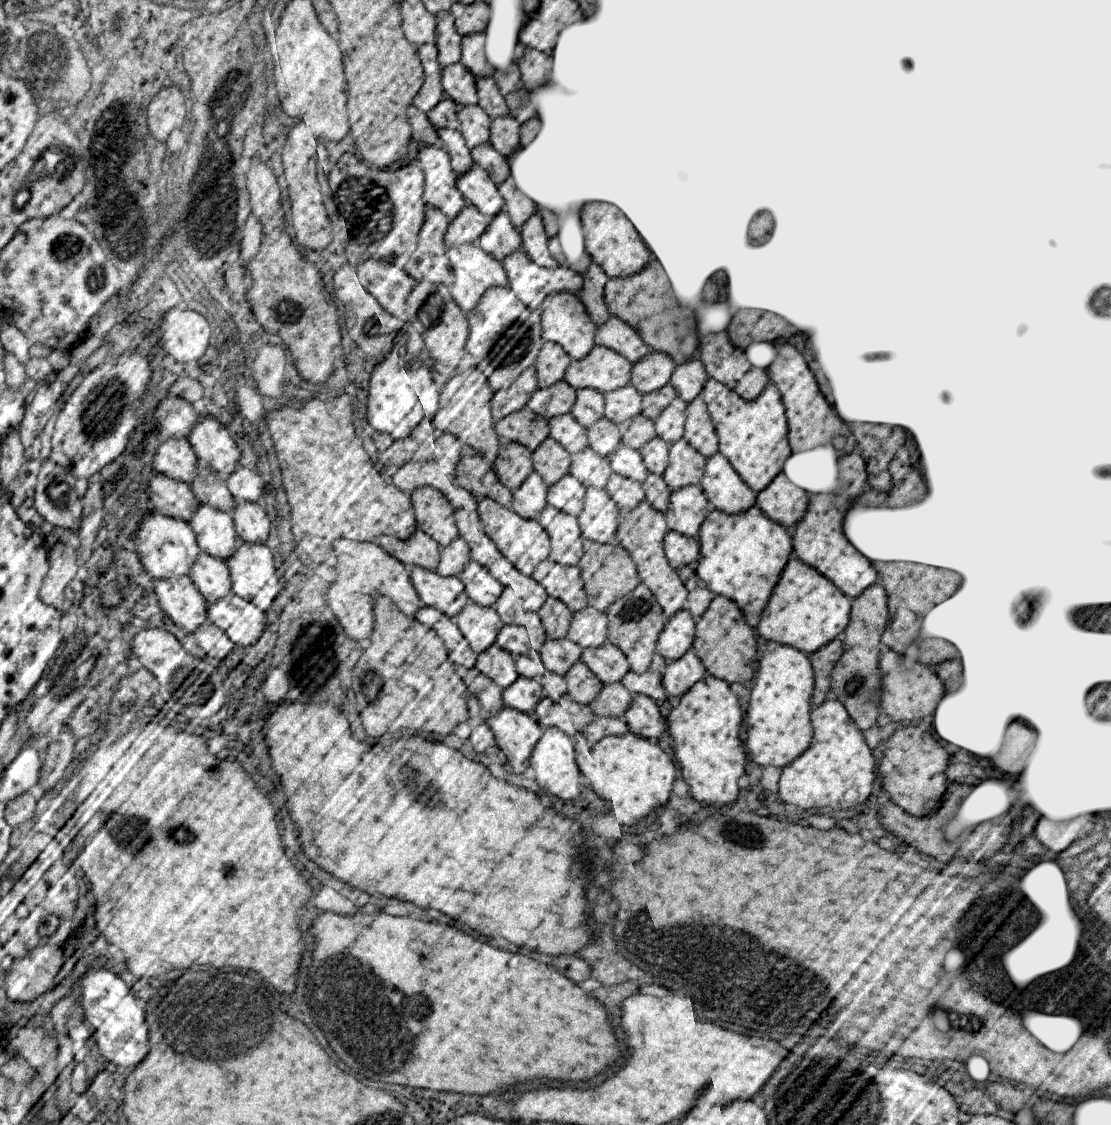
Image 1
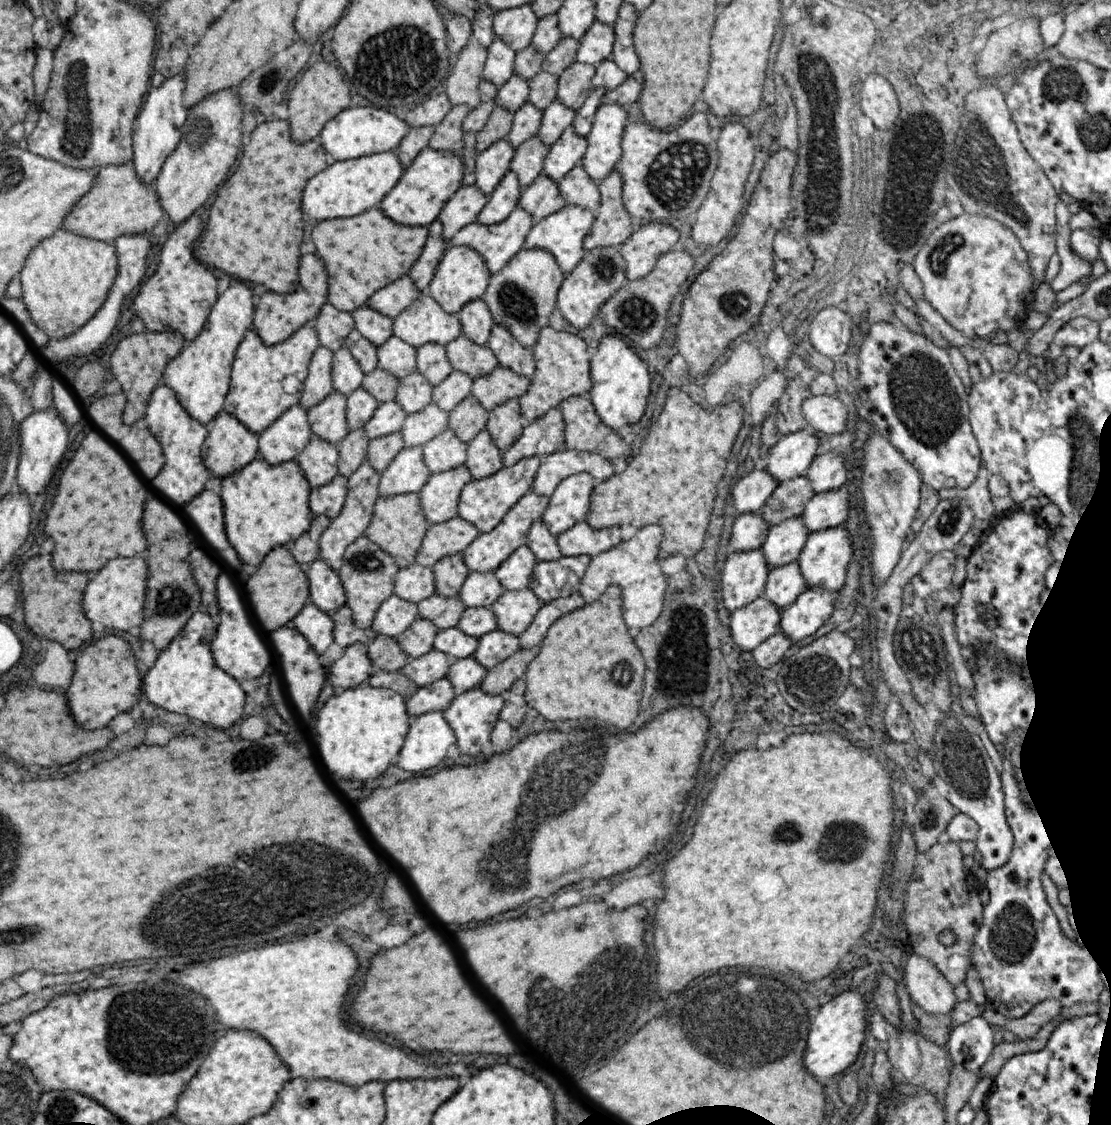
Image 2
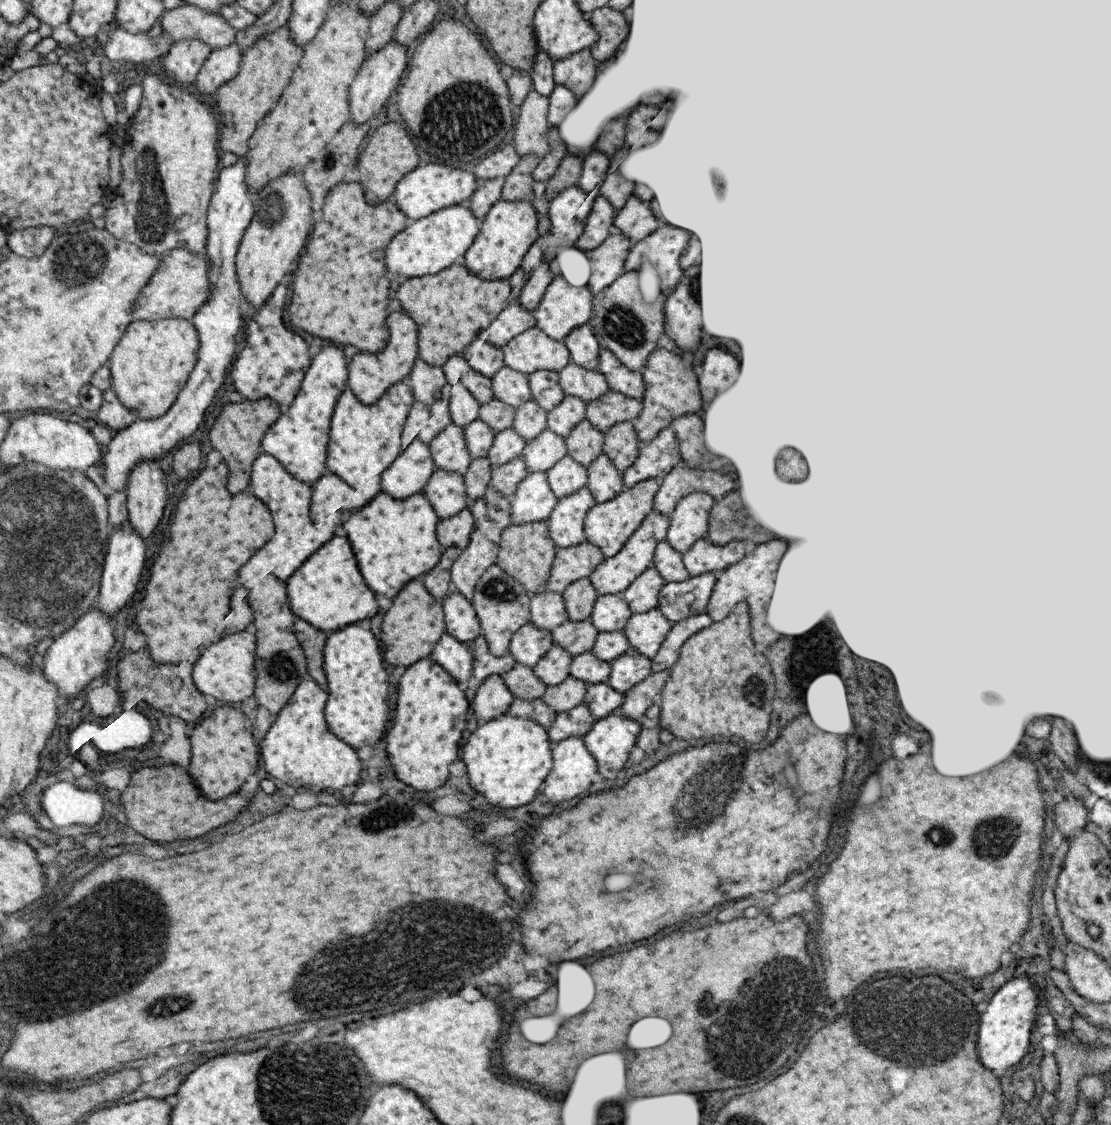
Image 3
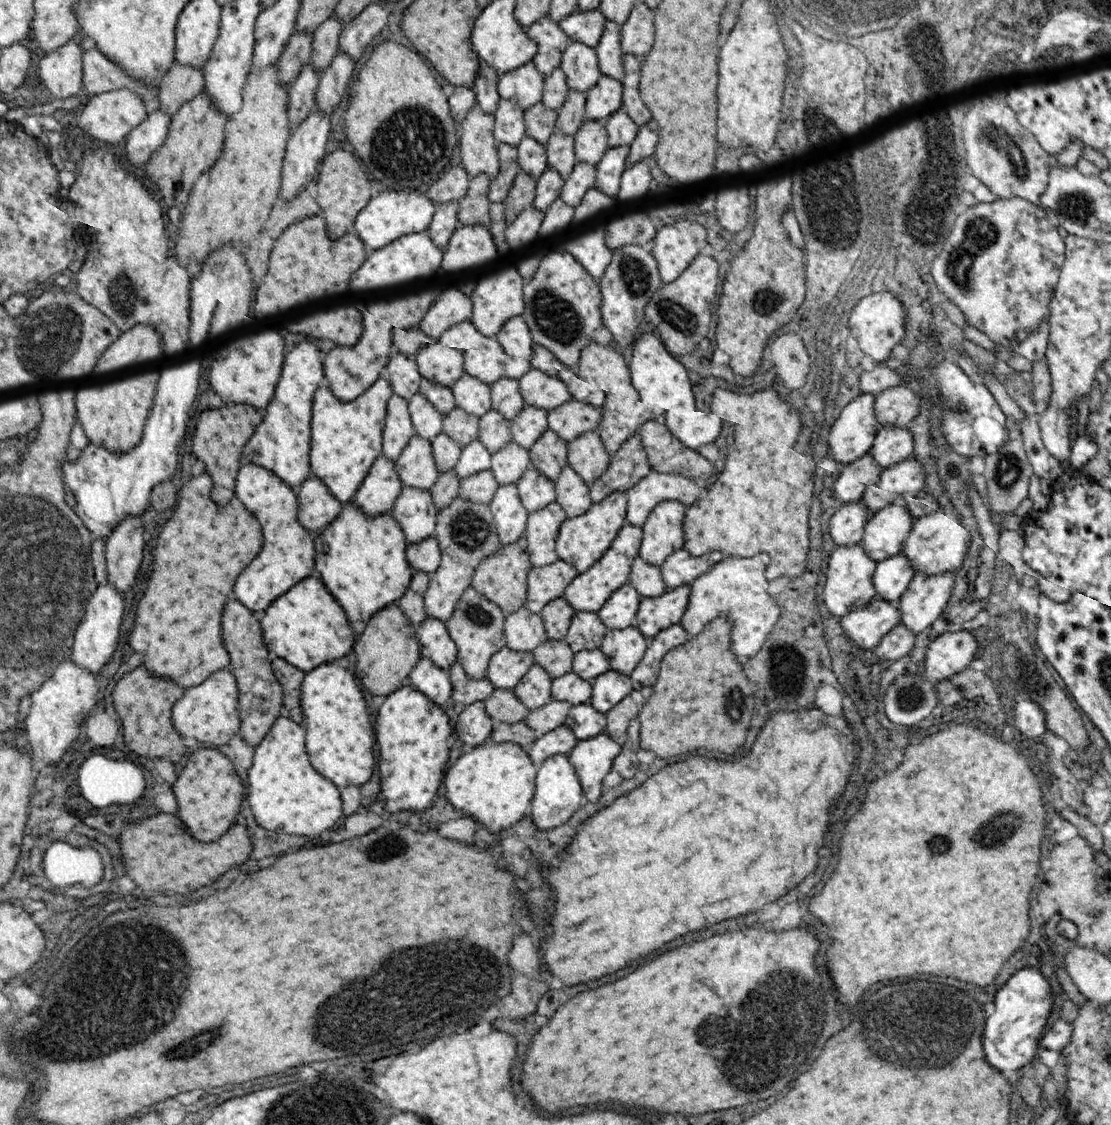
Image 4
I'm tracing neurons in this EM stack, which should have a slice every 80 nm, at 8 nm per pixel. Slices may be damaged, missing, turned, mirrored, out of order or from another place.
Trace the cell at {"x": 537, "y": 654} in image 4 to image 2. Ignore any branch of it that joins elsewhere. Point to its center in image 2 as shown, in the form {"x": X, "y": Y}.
{"x": 444, "y": 613}

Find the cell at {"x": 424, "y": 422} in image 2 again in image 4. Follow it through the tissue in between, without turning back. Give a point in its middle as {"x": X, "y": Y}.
{"x": 507, "y": 465}

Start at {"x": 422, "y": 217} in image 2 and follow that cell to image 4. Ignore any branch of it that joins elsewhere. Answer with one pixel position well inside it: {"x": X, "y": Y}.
{"x": 471, "y": 256}

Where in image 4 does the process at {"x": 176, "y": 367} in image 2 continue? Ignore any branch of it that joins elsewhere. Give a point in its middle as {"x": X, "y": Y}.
{"x": 282, "y": 444}

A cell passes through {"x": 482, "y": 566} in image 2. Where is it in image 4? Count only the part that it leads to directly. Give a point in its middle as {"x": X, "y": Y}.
{"x": 588, "y": 591}

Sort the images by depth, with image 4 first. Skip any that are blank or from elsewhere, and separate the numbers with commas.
4, 1, 3, 2

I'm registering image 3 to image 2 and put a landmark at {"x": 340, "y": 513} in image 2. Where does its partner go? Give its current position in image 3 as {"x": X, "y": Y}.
{"x": 462, "y": 548}

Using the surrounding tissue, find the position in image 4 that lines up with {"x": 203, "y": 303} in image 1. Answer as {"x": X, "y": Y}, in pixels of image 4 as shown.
{"x": 845, "y": 292}

